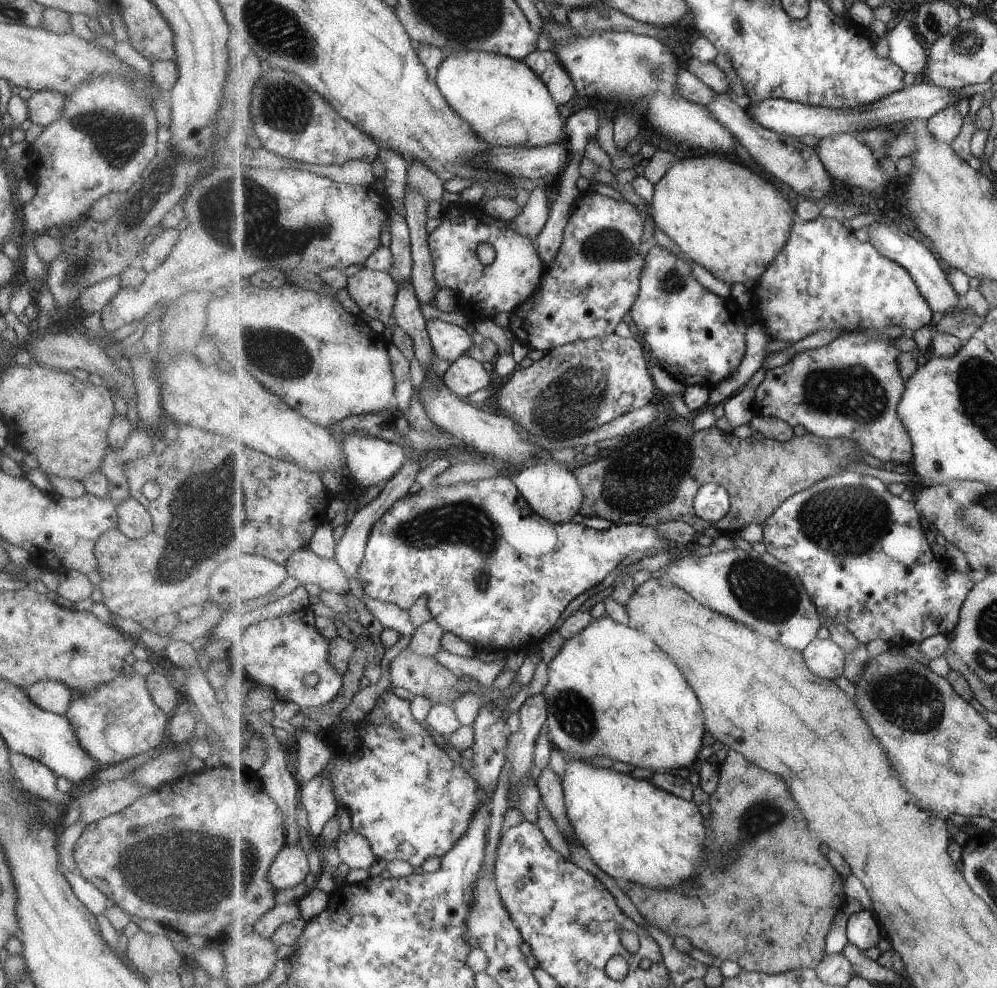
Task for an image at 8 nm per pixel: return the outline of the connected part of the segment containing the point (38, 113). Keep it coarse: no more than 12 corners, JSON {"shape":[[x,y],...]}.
{"shape":[[32,91],[25,104],[30,122],[47,126],[59,118],[63,95]]}

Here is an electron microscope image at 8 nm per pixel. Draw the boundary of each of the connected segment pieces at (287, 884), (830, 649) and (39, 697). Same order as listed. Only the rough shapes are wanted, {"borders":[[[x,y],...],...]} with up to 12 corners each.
{"borders":[[[286,846],[271,864],[277,890],[295,888],[311,868],[305,848]],[[815,638],[802,653],[816,676],[844,676],[847,655],[832,639]],[[33,682],[25,693],[36,706],[65,713],[74,694],[63,682]]]}

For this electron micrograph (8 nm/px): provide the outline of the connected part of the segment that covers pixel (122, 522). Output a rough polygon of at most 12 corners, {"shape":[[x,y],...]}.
{"shape":[[131,497],[116,512],[116,530],[139,539],[151,530],[149,512]]}

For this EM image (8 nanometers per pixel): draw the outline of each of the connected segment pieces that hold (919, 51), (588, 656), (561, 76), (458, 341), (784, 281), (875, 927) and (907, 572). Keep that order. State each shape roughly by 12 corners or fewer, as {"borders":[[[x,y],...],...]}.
{"borders":[[[905,21],[886,32],[891,58],[924,76],[927,50]],[[607,614],[544,686],[565,759],[690,768],[708,730],[681,670]],[[535,50],[524,62],[559,105],[575,96],[575,80],[555,52]],[[430,319],[435,355],[450,364],[473,345],[467,330]],[[828,217],[749,292],[773,341],[931,324],[905,268]],[[869,910],[849,914],[848,942],[860,951],[886,938]],[[846,471],[781,504],[768,553],[862,644],[953,633],[980,577],[914,501]]]}

